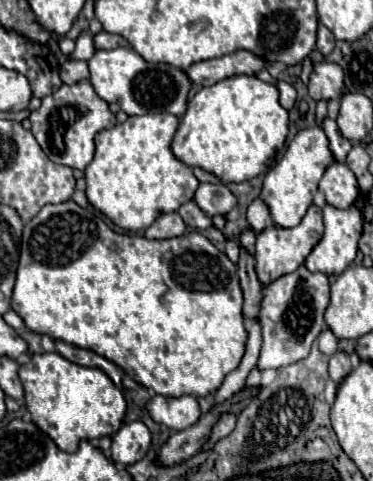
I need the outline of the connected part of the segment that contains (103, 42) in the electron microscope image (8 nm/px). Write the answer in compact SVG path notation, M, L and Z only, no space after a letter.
M100 32L94 36L94 46L96 48L110 48L110 44L120 44L120 46L130 46L122 36L118 34L108 34L108 32Z

